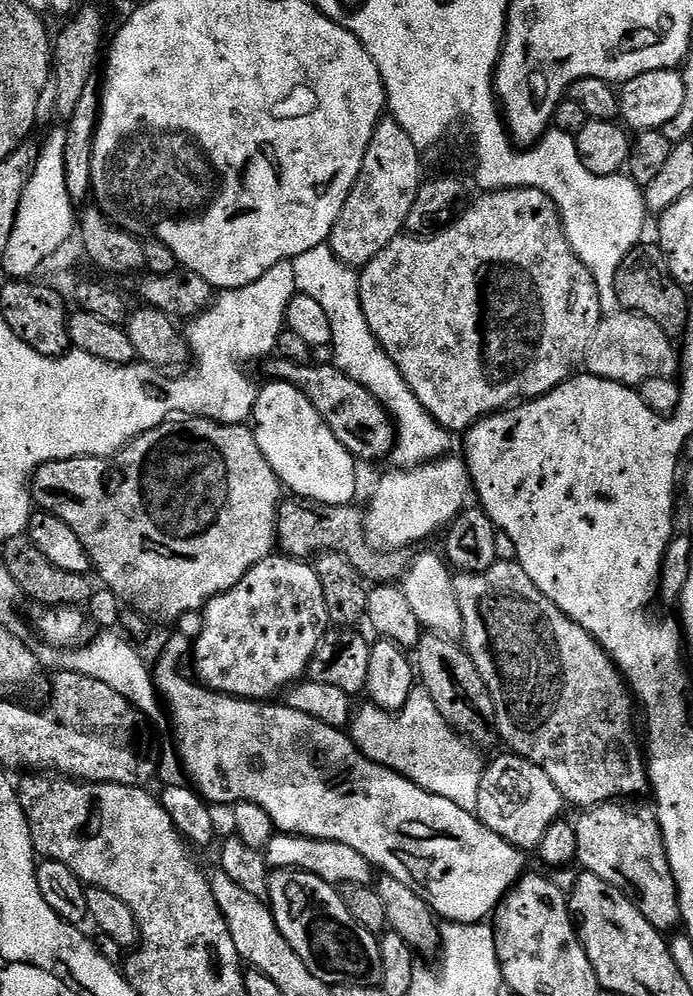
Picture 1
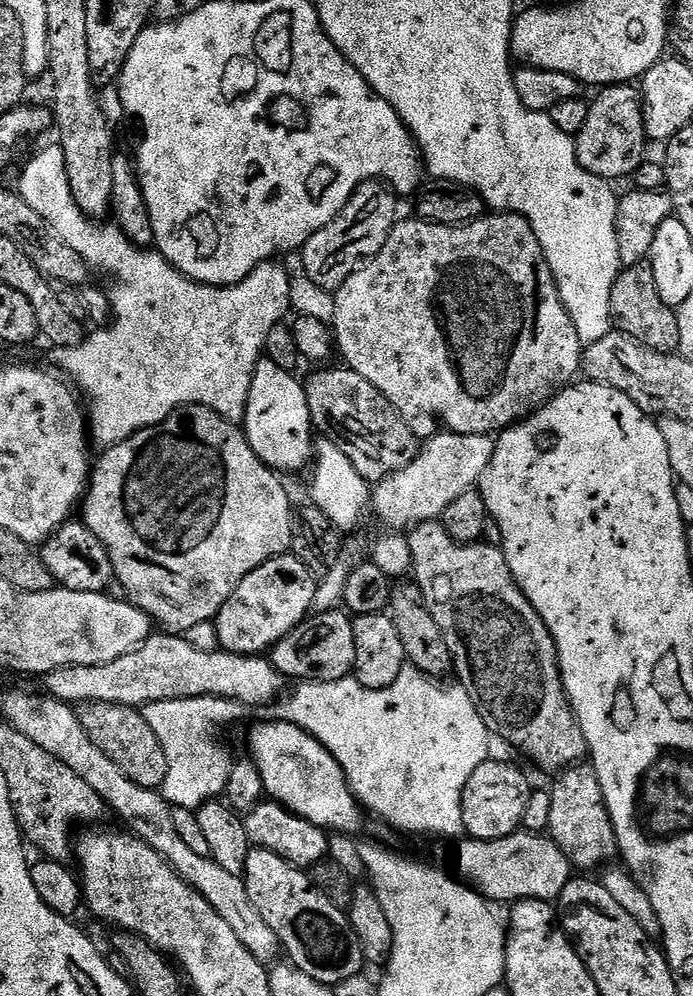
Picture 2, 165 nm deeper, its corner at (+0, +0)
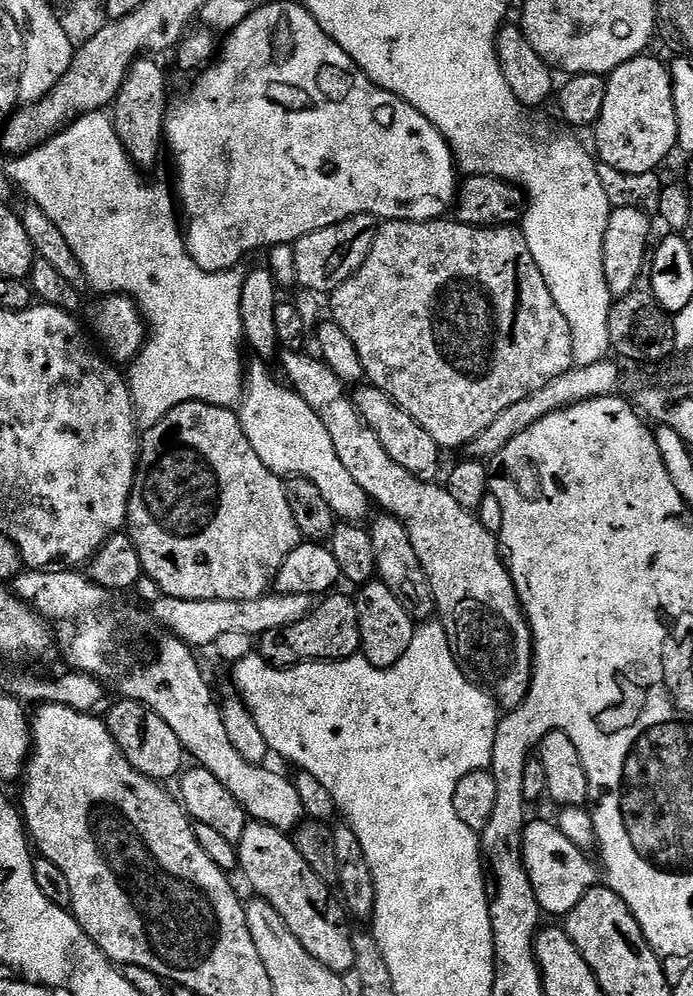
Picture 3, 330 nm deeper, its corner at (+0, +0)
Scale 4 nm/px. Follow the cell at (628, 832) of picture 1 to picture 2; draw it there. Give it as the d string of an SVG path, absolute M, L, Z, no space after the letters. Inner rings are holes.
M581 762L559 773L556 785L551 785L552 806L548 828L556 844L573 865L592 868L618 852L618 835L608 812L599 771L591 763Z

